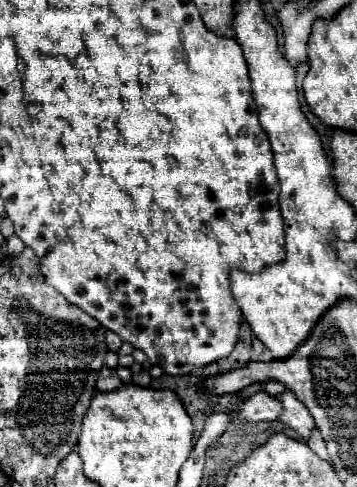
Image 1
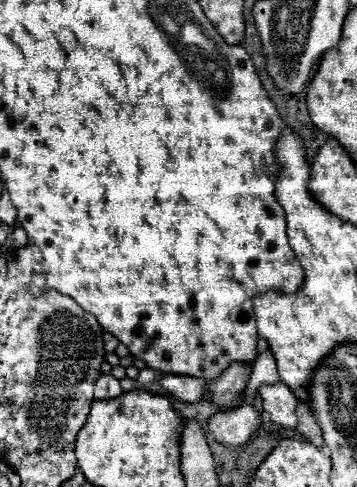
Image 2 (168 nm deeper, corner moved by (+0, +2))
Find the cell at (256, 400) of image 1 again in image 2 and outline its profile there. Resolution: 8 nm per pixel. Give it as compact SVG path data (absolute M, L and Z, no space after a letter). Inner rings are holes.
M249 403L239 405L235 413L233 411L215 413L207 423L209 437L223 445L243 445L259 427L261 413Z

